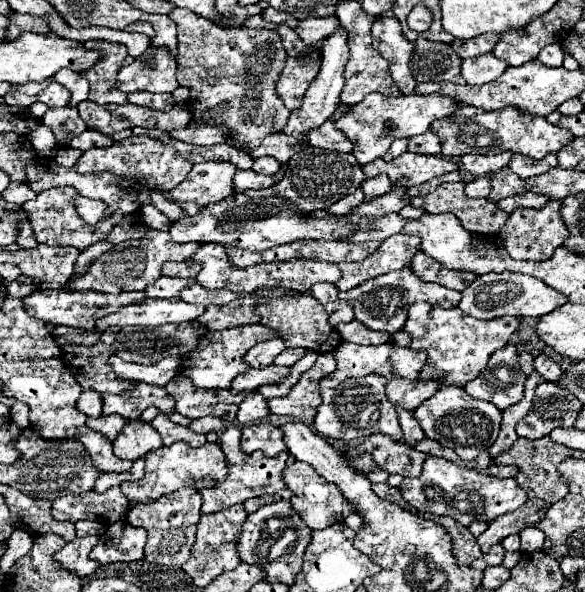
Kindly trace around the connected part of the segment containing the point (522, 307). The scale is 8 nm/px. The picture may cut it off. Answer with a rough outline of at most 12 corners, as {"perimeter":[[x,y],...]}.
{"perimeter":[[523,273],[479,275],[457,307],[477,319],[543,317],[565,295]]}

